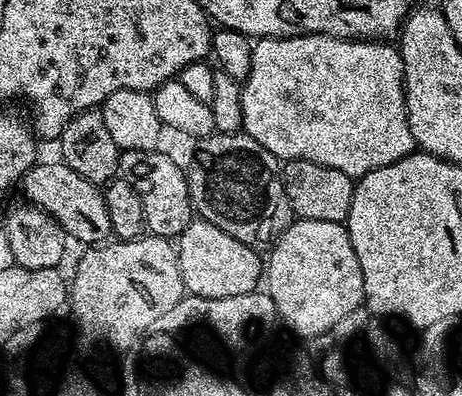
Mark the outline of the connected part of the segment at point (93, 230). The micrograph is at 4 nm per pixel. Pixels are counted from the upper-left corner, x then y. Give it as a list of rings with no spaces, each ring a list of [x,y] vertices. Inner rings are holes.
[[[35,163],[26,172],[20,182],[20,188],[31,206],[43,209],[44,212],[56,218],[67,238],[86,243],[102,243],[111,236],[106,194],[97,184],[82,178],[63,163],[57,165],[42,165]]]

